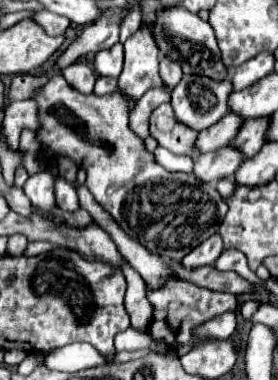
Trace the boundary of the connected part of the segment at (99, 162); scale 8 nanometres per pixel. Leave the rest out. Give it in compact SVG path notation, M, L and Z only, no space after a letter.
M52 76L34 100L38 102L38 114L42 122L42 128L36 134L38 142L42 144L44 160L56 162L56 158L62 154L82 166L88 174L86 188L92 192L94 200L118 222L118 226L132 240L138 240L142 246L158 252L162 258L180 262L198 244L218 232L228 212L228 204L222 200L212 184L202 184L192 174L166 172L154 162L152 154L144 150L142 140L128 128L128 100L120 92L112 92L106 96L80 94L64 80L64 76Z

